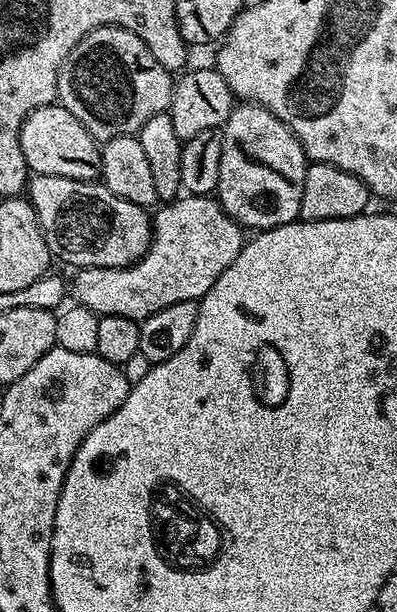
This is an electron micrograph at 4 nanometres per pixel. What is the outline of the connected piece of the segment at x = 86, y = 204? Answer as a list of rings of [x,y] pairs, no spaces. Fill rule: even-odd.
[[[36,174],[29,181],[27,197],[36,210],[50,255],[74,269],[126,268],[137,262],[152,242],[150,213],[144,207],[115,196],[104,183]]]

